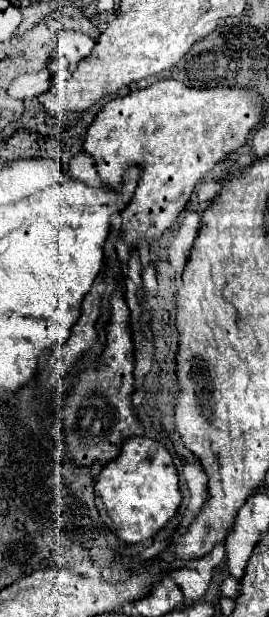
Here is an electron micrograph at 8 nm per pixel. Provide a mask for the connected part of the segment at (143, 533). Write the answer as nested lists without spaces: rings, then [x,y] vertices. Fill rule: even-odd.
[[[130,437],[116,459],[106,463],[94,485],[96,507],[102,521],[126,543],[138,543],[158,533],[178,511],[178,473],[170,453],[148,437]]]

